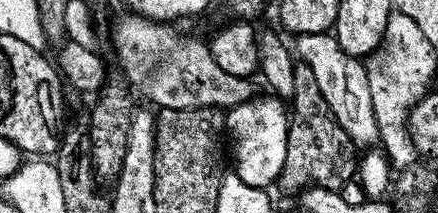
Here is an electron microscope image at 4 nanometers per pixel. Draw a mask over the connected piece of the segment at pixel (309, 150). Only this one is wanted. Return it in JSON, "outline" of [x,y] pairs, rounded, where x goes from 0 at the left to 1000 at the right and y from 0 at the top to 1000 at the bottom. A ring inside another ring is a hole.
{"outline":[[[680,286],[671,319],[674,423],[664,465],[664,531],[658,540],[660,653],[653,676],[653,761],[646,770],[637,873],[651,892],[694,897],[699,883],[731,883],[774,901],[788,864],[808,850],[820,798],[820,704],[806,681],[792,620],[774,592],[774,568],[758,535],[747,474],[728,423],[726,380],[701,296]]]}

